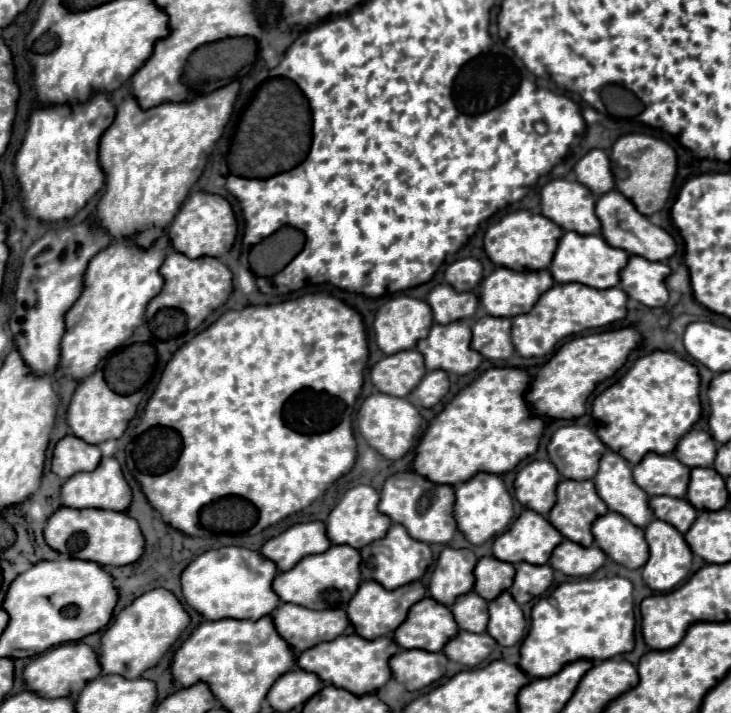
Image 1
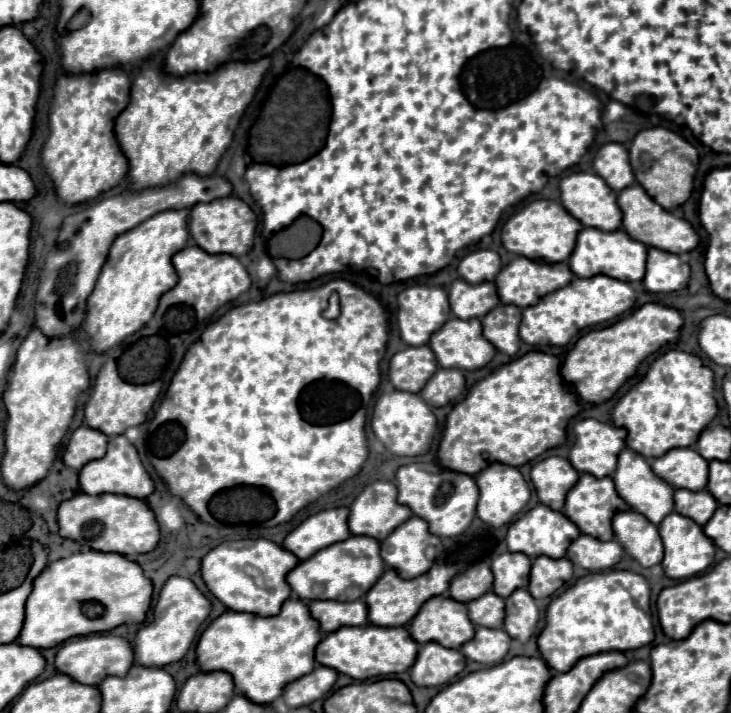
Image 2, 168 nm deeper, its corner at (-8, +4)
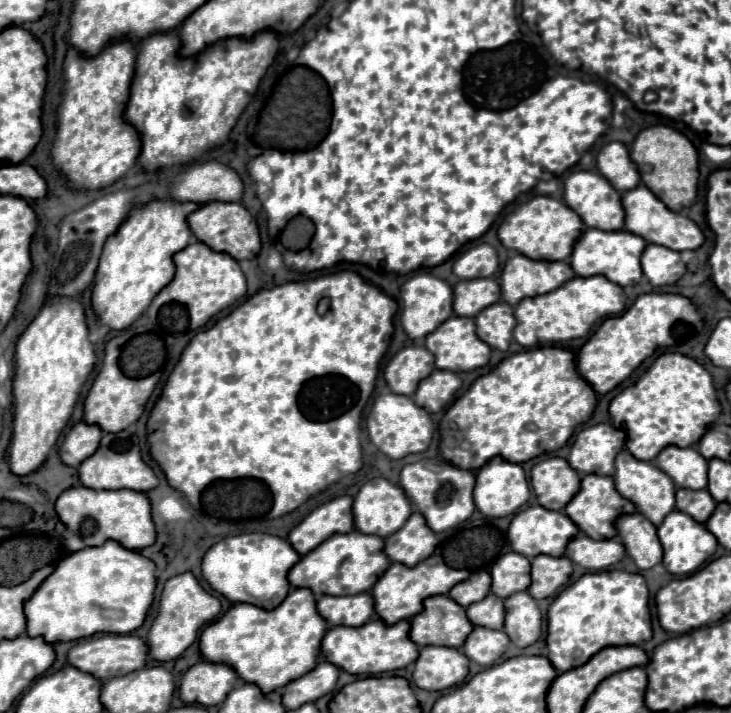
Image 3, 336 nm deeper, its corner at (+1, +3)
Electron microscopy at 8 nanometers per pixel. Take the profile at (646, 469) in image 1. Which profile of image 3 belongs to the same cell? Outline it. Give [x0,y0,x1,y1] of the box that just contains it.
[655,446,707,490]

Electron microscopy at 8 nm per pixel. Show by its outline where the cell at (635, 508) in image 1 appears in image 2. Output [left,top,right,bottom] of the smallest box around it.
[612,447,674,525]

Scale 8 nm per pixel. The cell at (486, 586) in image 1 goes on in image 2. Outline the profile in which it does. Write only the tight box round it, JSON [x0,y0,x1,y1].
[492,553,530,597]

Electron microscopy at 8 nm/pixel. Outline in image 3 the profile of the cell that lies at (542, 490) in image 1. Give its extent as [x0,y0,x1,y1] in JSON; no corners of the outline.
[531,458,581,510]

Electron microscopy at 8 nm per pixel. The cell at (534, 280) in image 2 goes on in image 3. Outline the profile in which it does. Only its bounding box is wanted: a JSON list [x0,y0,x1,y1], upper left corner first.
[501,254,575,306]

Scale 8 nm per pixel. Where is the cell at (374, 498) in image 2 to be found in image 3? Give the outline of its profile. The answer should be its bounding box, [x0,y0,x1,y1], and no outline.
[353,478,413,538]

